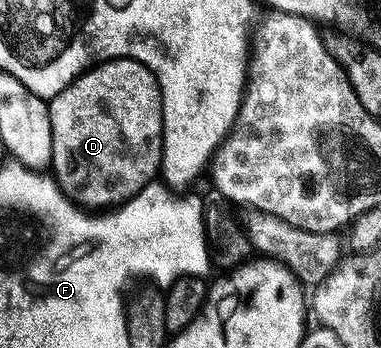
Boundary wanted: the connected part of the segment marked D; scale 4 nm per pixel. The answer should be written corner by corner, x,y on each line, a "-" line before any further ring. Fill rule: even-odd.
108,59
79,75
47,104
53,137
50,170
64,195
84,209
115,209
128,203
149,183
156,182
163,165
163,102
153,73
135,59

